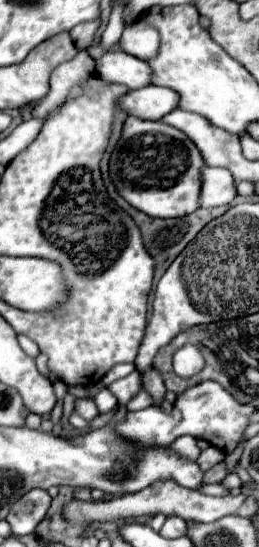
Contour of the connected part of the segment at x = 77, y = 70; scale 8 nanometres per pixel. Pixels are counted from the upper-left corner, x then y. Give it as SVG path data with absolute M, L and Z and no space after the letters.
M80 50L76 58L60 64L50 78L50 92L32 108L34 118L44 118L50 108L56 108L72 90L74 84L82 84L94 72L94 58L86 50Z

